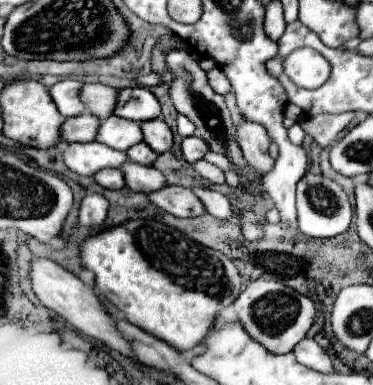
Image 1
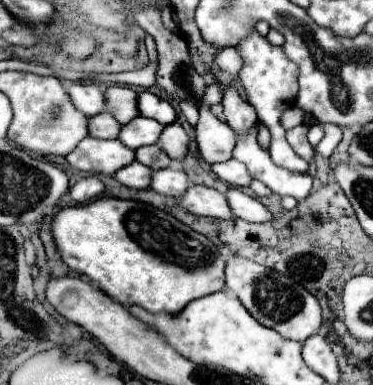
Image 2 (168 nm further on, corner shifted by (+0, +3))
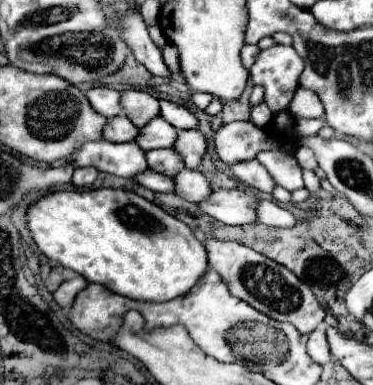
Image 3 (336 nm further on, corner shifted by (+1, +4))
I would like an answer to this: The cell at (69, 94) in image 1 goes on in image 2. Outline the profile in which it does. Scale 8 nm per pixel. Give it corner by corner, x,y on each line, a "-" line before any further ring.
71,83
67,85
65,91
69,93
69,99
73,101
73,105
87,117
101,113
105,107
103,89
97,83

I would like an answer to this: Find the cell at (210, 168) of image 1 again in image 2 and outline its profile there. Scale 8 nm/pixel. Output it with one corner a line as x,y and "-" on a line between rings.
235,159
223,161
223,163
213,163
211,171
225,183
233,185
233,187
247,187
251,181
251,175
247,173
247,167
241,165

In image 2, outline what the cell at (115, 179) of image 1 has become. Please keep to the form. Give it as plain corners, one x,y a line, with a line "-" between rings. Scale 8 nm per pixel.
133,161
131,165
125,165
125,169
119,169
113,175
115,181
133,189
149,189
149,177
151,177
151,169
147,169
137,161

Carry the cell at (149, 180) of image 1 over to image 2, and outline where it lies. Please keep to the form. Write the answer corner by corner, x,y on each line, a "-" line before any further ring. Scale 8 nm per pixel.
165,167
165,169
157,169
153,171
151,177
151,189
161,193
161,195
173,195
179,197
183,195
183,191
189,187
189,179
187,175
177,169
177,167

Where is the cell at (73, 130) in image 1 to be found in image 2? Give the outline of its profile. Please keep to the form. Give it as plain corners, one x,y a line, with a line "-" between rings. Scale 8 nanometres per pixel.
107,111
99,113
97,117
89,117
89,135
95,139
117,139
119,129
121,125

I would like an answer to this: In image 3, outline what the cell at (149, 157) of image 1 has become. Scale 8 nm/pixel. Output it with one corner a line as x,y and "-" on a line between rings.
174,148
150,150
150,152
146,152
146,160
152,170
156,170
164,176
170,176
170,178
176,176
176,172
180,172
184,168
184,160

